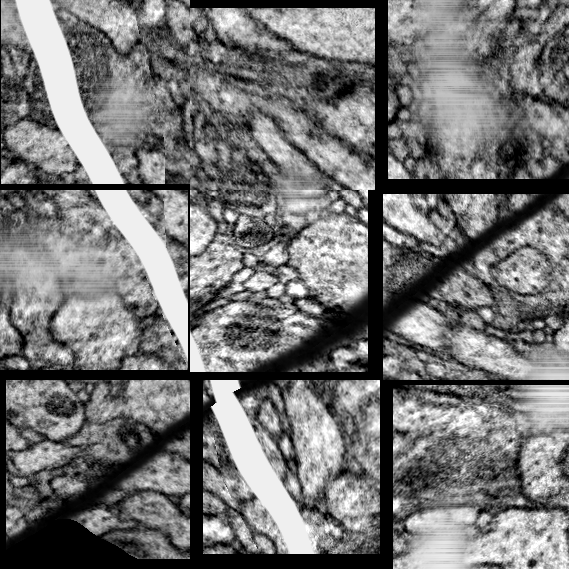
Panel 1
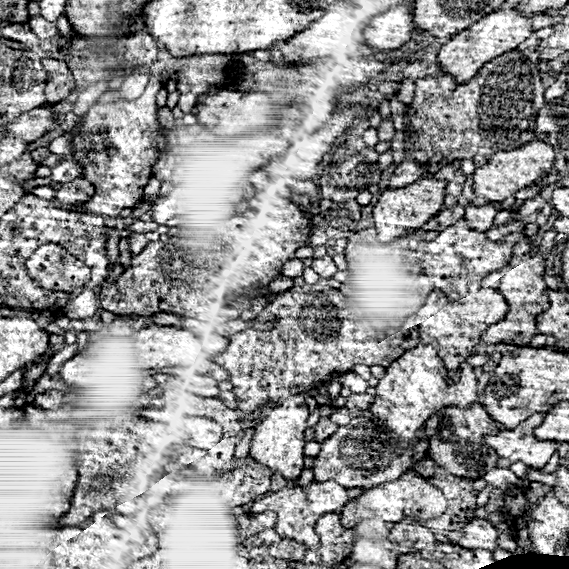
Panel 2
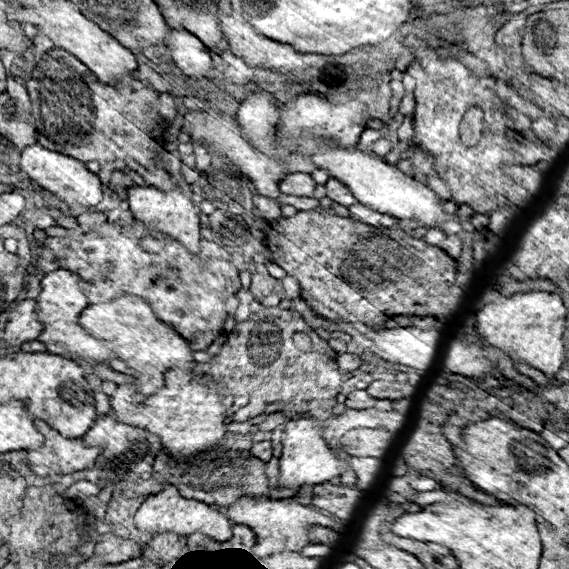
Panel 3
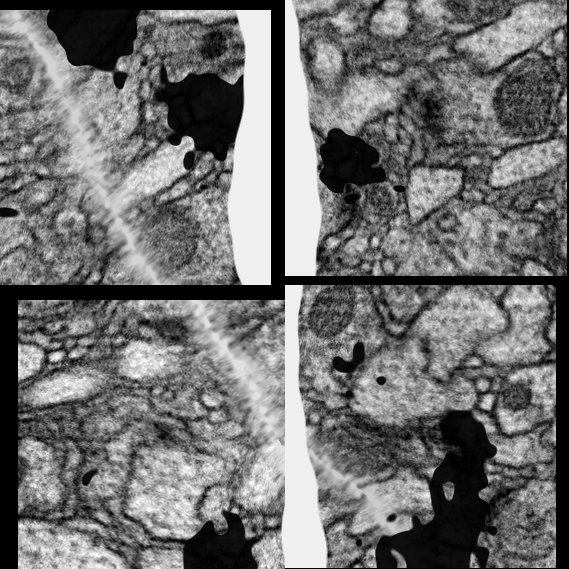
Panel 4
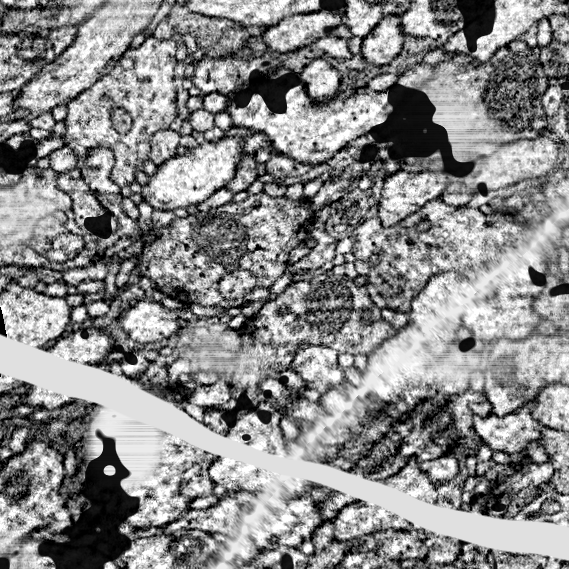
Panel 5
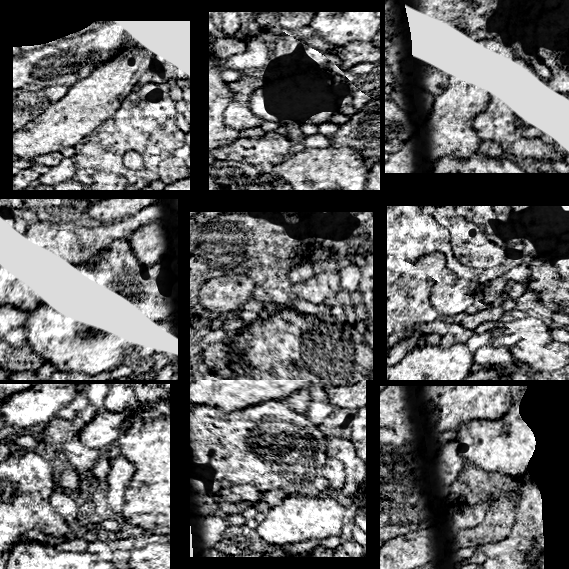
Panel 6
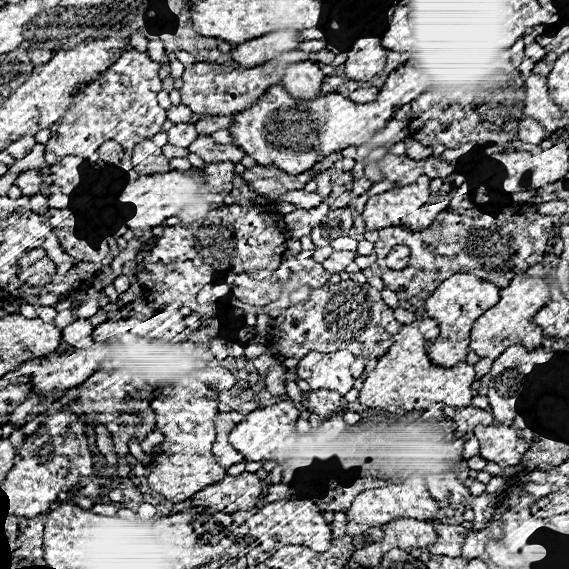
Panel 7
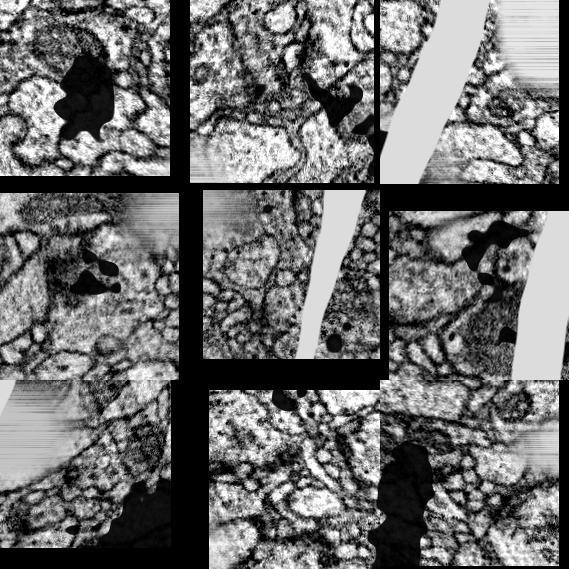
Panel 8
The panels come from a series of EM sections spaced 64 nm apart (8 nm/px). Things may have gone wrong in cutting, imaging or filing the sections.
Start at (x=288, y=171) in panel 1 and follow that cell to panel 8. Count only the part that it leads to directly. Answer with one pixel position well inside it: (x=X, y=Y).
(x=517, y=262)

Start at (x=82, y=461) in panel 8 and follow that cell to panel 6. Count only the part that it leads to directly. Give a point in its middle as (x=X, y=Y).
(x=263, y=452)

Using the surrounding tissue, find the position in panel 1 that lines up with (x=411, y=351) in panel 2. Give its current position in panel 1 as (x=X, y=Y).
(x=148, y=354)

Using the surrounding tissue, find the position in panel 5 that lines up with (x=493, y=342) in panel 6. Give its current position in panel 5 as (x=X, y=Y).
(x=93, y=306)

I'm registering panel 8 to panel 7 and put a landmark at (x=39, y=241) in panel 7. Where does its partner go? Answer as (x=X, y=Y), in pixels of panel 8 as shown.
(x=246, y=416)

